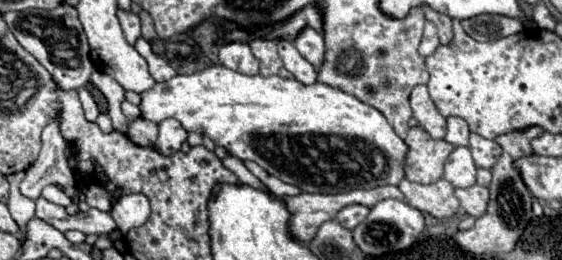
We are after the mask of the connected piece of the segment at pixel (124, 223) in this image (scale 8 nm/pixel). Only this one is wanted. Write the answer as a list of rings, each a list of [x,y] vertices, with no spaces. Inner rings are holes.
[[[128,194],[128,196],[122,196],[114,206],[112,206],[112,212],[110,216],[114,218],[116,222],[116,230],[126,236],[128,230],[132,228],[138,228],[142,226],[148,216],[150,216],[150,204],[148,204],[148,198],[144,194]]]

